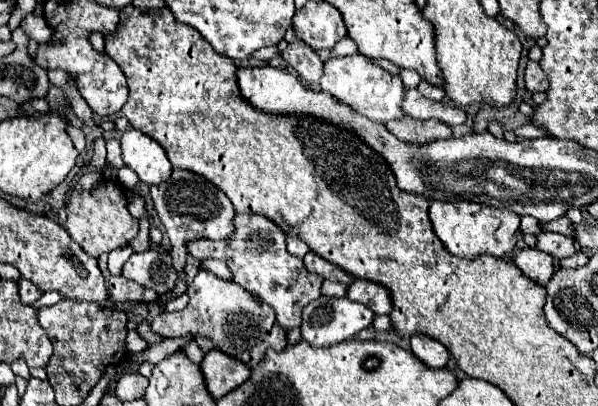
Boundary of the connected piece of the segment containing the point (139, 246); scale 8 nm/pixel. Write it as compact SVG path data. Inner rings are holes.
M147 218L139 219L139 229L137 236L130 242L134 253L145 252L152 246L149 236L150 224Z

